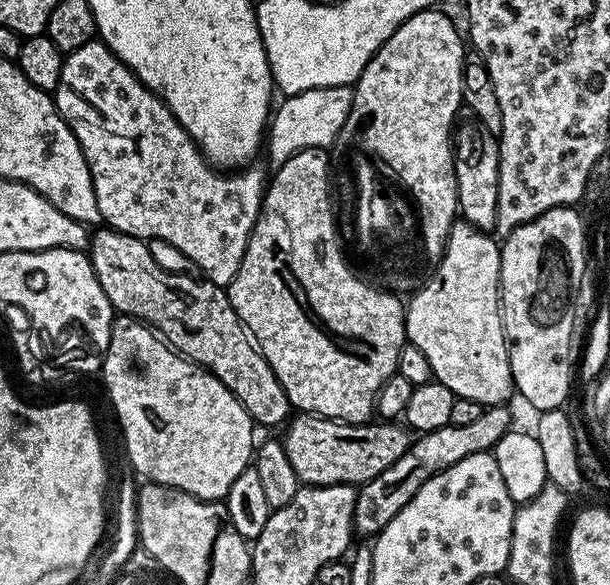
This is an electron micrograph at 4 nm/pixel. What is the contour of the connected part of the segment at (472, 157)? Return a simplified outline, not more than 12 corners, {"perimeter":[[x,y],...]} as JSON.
{"perimeter":[[480,122],[452,135],[461,218],[497,228],[499,136]]}

